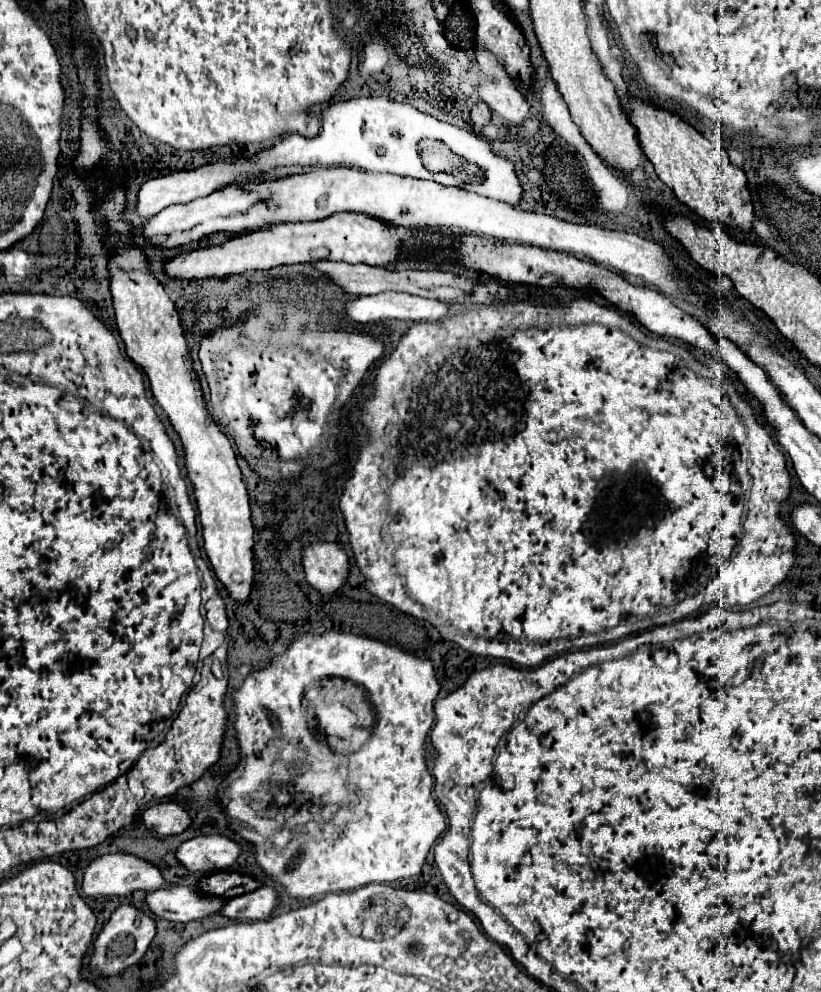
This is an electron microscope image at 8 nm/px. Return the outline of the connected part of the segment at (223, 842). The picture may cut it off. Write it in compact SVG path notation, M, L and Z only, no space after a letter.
M210 834L210 836L196 836L180 844L176 858L186 866L190 872L220 872L228 870L242 854L242 844L232 840L230 836Z

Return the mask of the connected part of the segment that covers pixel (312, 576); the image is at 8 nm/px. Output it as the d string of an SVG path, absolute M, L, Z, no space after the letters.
M314 542L304 548L306 580L320 594L336 594L348 582L350 560L344 550L332 542Z

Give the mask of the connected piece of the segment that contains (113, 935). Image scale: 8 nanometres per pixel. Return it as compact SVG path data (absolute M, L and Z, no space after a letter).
M122 904L108 920L108 924L102 928L102 932L96 936L94 940L94 954L90 960L92 970L100 972L100 974L118 974L124 968L136 964L144 952L148 950L148 944L152 942L152 938L156 936L156 924L154 920L142 912L138 906L134 904Z

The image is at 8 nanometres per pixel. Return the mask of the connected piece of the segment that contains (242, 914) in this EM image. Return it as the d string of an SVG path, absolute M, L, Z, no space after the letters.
M262 886L254 892L230 898L222 914L230 920L268 920L280 904L280 894L274 886Z

